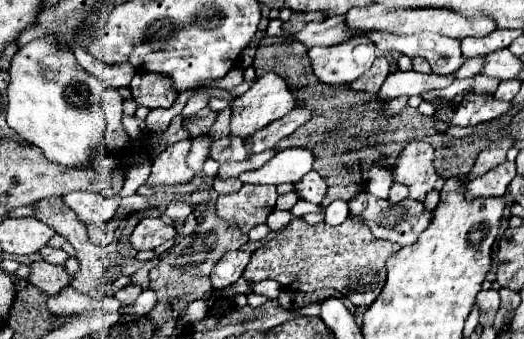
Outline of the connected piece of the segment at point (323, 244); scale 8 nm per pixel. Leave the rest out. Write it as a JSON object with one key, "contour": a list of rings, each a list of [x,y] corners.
{"contour":[[[293,218],[277,236],[267,240],[263,246],[259,246],[253,254],[251,260],[243,272],[243,278],[247,282],[261,282],[261,280],[275,280],[279,282],[285,290],[299,290],[299,292],[315,292],[319,288],[335,288],[341,292],[345,298],[349,298],[355,306],[371,306],[373,300],[381,294],[387,278],[387,268],[385,262],[391,254],[395,254],[401,246],[393,244],[389,240],[377,240],[365,224],[359,220],[347,218],[339,226],[329,226],[327,222],[319,224],[307,224],[303,218]]]}

